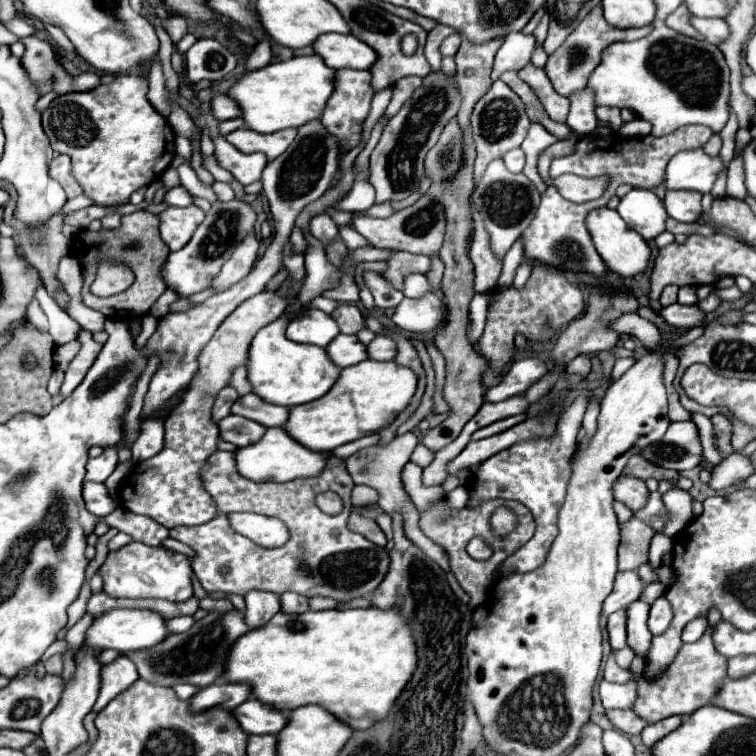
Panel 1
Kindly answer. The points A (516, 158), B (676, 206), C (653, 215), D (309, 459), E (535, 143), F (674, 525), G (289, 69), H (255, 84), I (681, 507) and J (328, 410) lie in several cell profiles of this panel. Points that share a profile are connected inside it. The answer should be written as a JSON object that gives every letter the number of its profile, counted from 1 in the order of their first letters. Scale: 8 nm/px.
{"A":1,"B":2,"C":3,"D":4,"E":5,"F":6,"G":7,"H":7,"I":6,"J":8}

